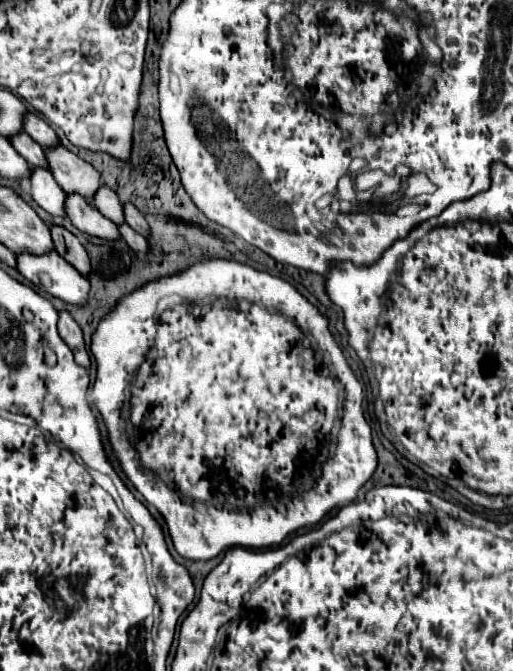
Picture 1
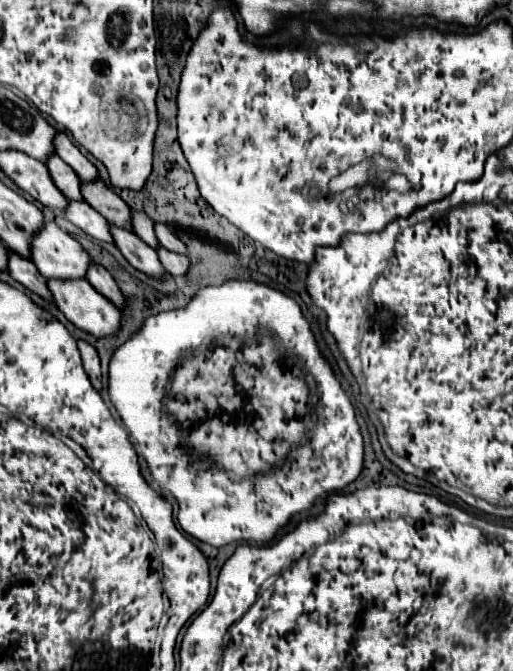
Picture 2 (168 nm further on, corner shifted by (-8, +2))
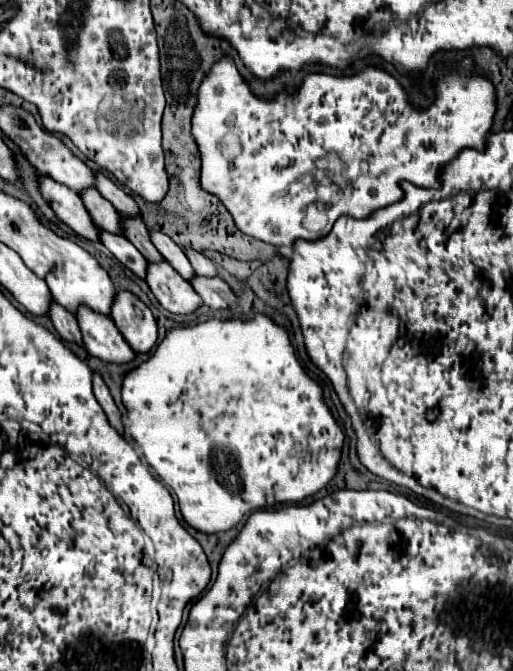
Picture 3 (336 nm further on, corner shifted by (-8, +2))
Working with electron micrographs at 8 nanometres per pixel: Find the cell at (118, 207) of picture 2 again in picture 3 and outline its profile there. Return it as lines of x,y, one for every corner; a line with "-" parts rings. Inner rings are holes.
137,215
137,217
121,217
121,225
125,225
125,237
129,241
133,241
133,245
143,253
143,257
147,261
163,261
161,253
153,247
151,239
149,239
149,231
143,223
143,219

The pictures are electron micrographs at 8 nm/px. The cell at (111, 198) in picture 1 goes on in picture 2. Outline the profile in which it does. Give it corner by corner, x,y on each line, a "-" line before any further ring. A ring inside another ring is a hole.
133,213
133,229
135,229
135,235
141,237
149,247
153,249
161,247
153,231
153,221
145,213

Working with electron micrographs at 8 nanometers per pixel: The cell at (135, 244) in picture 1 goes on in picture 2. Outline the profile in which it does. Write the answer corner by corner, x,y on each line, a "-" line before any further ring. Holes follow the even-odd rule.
161,247
161,249
157,249
157,253
159,253
159,257
161,257
161,263
165,265
165,269
173,275
173,277
177,277
177,279
181,279
181,277
185,277
187,273
189,273
189,259
187,257
181,257
181,255
177,255
177,253
169,253
165,247

